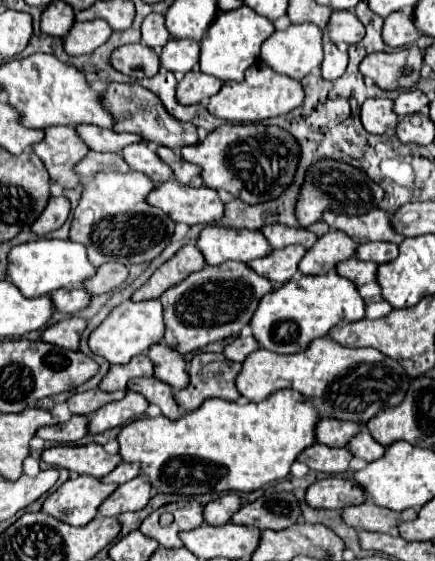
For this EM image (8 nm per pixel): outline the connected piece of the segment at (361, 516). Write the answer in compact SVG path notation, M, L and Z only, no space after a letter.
M370 501L346 507L342 511L344 523L354 527L356 531L380 531L380 533L390 533L398 523L410 521L416 515L418 515L416 509L392 511L392 509L372 505Z

